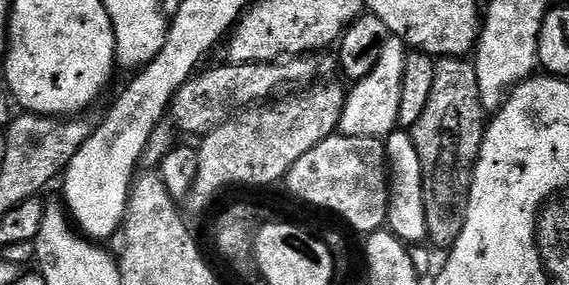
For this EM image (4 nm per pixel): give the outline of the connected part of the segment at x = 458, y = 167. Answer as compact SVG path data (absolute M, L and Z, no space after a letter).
M442 57L435 62L432 93L424 113L415 121L412 134L420 153L424 217L429 242L449 249L460 237L470 200L470 177L480 153L484 108L473 62L466 57Z

